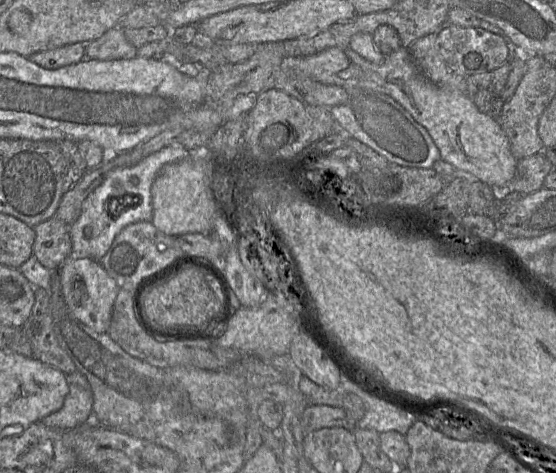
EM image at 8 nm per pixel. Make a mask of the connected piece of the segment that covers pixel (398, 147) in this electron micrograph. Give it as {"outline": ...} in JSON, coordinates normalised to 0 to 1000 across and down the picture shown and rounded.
{"outline":[[[624,186],[626,214],[595,228],[595,241],[610,273],[622,275],[631,290],[662,307],[703,347],[725,353],[779,355],[781,345],[793,336],[790,315],[763,266],[752,260],[737,237],[716,214],[691,197],[658,186]]]}

